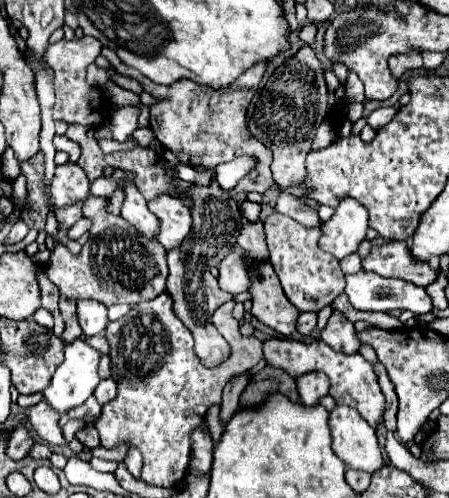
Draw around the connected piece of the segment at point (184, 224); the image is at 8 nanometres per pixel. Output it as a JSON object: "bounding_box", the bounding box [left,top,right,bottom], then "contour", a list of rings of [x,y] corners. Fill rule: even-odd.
{"bounding_box":[147,194,192,250],"contour":[[[160,194],[158,198],[147,202],[152,214],[160,218],[160,234],[158,242],[166,250],[174,250],[182,244],[182,240],[190,234],[192,216],[190,210],[178,202],[178,198],[170,194]]]}

